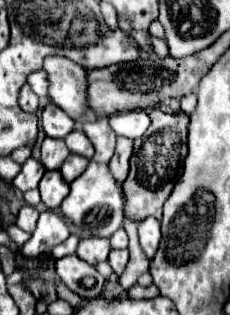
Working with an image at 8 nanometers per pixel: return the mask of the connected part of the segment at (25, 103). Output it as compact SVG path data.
M24 84L20 90L20 106L24 112L36 112L38 110L38 98L28 84Z

